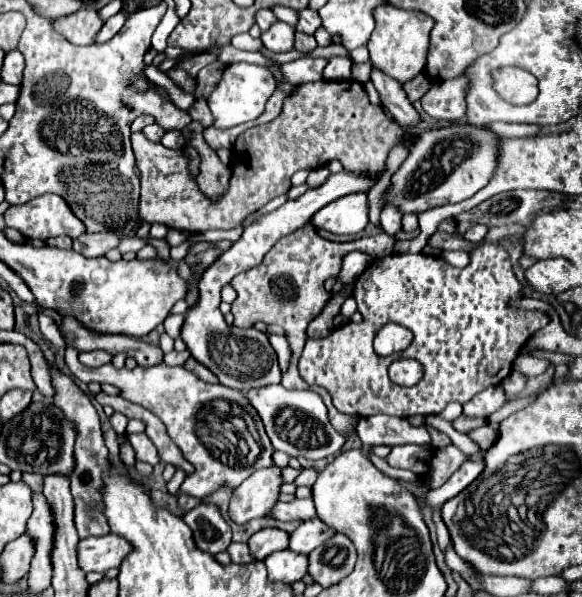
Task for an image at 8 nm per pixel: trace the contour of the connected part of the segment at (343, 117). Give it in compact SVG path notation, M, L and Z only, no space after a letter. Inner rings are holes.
M316 81L304 83L296 93L288 95L282 113L266 123L246 129L237 137L232 167L232 179L226 195L220 201L210 201L190 177L188 157L184 151L172 151L160 142L149 141L142 131L131 134L136 155L136 167L142 181L140 217L148 223L162 223L170 229L188 233L208 229L232 229L242 223L246 213L252 213L290 189L290 177L300 169L316 169L332 159L338 159L348 171L382 175L386 171L388 151L400 143L402 129L392 123L380 105L368 101L364 85L348 81Z

